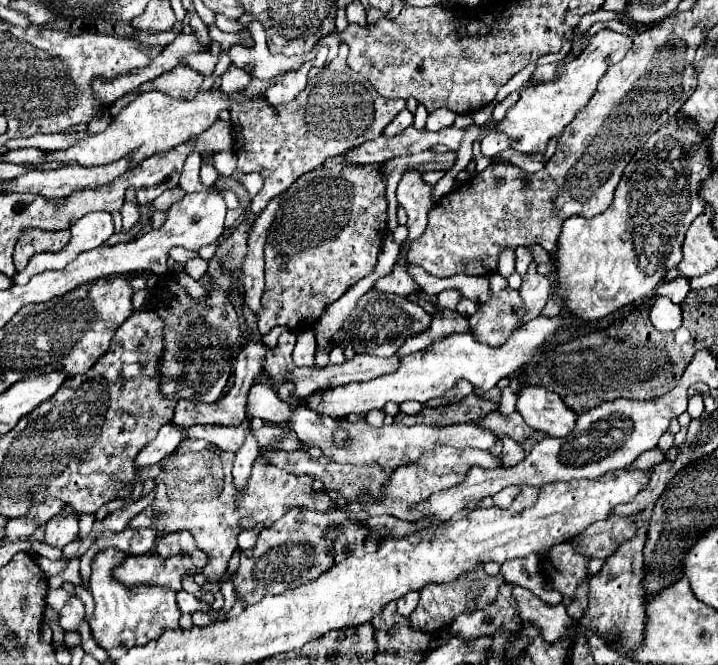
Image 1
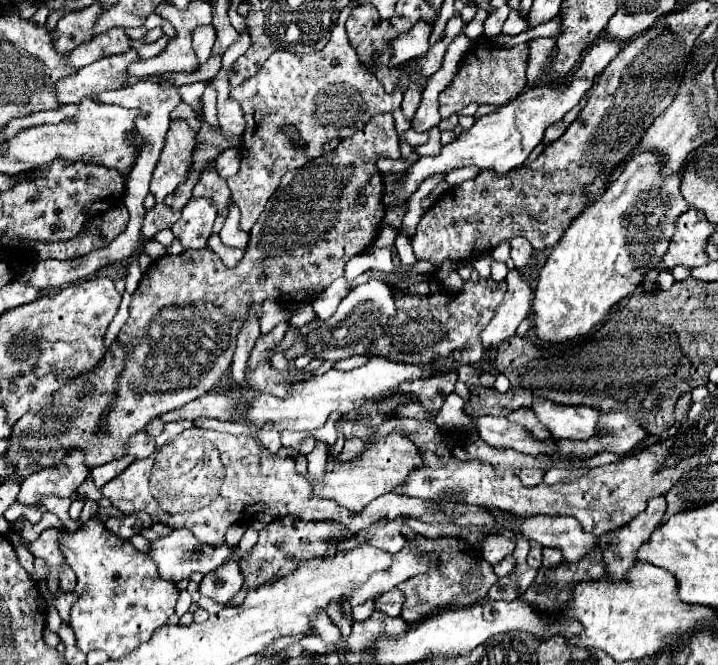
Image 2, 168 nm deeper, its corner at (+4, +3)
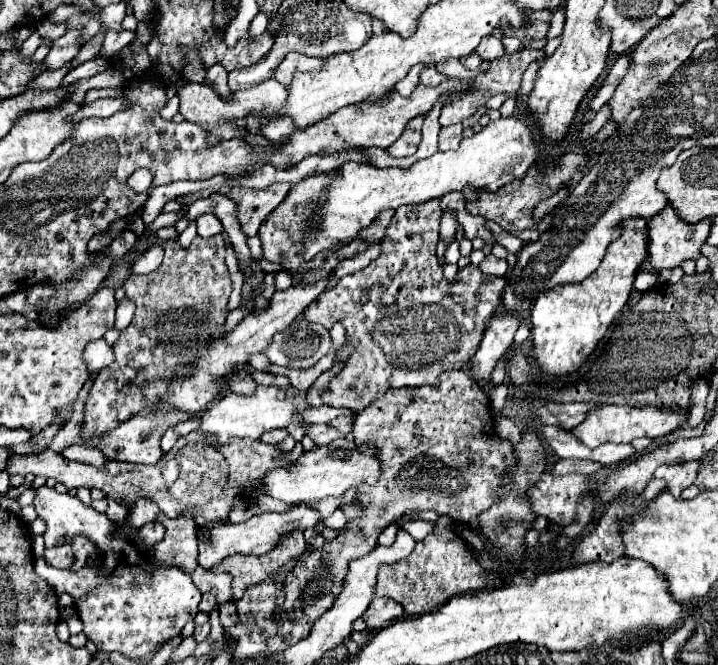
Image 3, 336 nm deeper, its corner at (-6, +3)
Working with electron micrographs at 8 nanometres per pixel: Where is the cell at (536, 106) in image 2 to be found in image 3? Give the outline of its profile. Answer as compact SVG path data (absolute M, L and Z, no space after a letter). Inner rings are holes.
M501 116L499 120L491 120L481 132L473 134L471 138L463 138L459 150L437 152L425 160L415 162L407 170L345 162L339 166L343 172L341 178L333 180L329 186L329 198L321 212L323 230L317 234L317 238L307 236L305 240L305 260L311 260L321 250L351 242L361 228L369 226L379 216L381 210L395 210L403 204L419 204L431 198L441 198L447 192L463 190L467 184L473 184L479 190L499 190L501 186L525 176L541 152L533 130L535 126L531 126L527 118Z

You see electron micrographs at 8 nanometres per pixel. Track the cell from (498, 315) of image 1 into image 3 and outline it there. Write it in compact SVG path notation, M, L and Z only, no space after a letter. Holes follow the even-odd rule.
M439 200L423 202L423 206L401 206L395 210L387 234L381 240L383 254L361 272L343 276L333 290L323 292L303 312L307 322L319 322L325 328L331 328L337 320L341 320L347 330L347 338L359 342L359 348L345 362L341 374L337 374L325 388L321 396L323 404L337 408L347 406L359 412L369 406L371 400L385 394L387 388L433 384L439 382L443 372L469 366L471 358L479 350L485 320L491 318L497 312L499 302L503 302L503 286L507 286L507 280L503 276L487 276L477 266L469 264L459 272L457 282L447 282L435 256L435 234L439 232L441 216L443 210Z

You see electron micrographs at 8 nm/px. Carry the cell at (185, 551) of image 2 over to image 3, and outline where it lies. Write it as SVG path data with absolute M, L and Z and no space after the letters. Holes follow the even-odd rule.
M295 506L291 508L287 514L257 514L251 520L243 522L243 524L217 524L211 530L209 528L197 528L197 538L199 538L199 556L197 556L197 564L205 570L213 570L219 562L223 562L223 558L235 556L235 554L257 554L263 556L265 552L269 552L277 538L289 530L295 528L307 528L313 526L321 516L307 506Z

